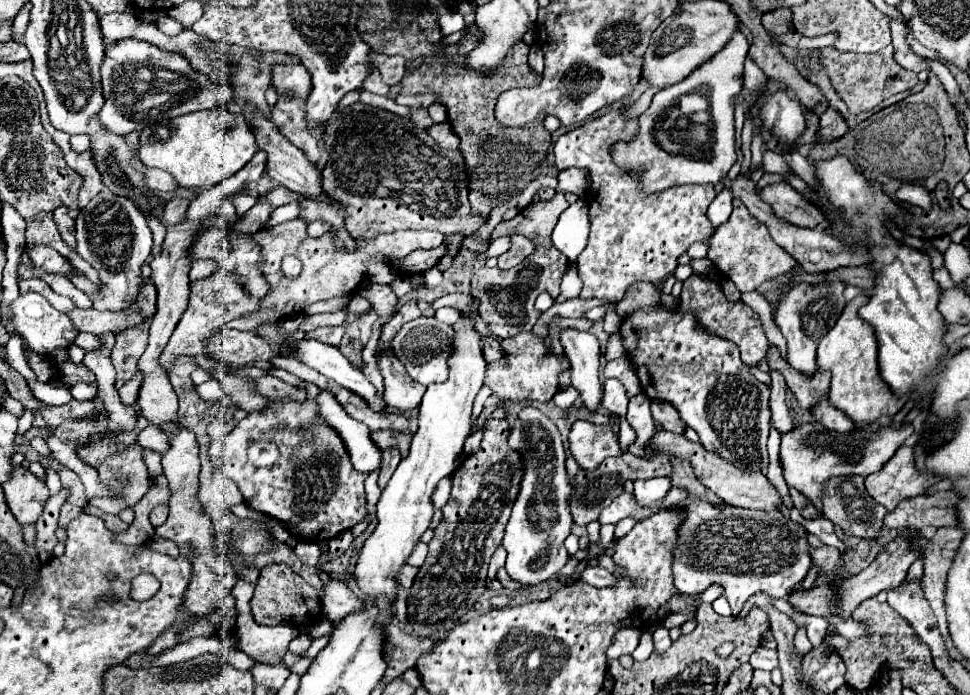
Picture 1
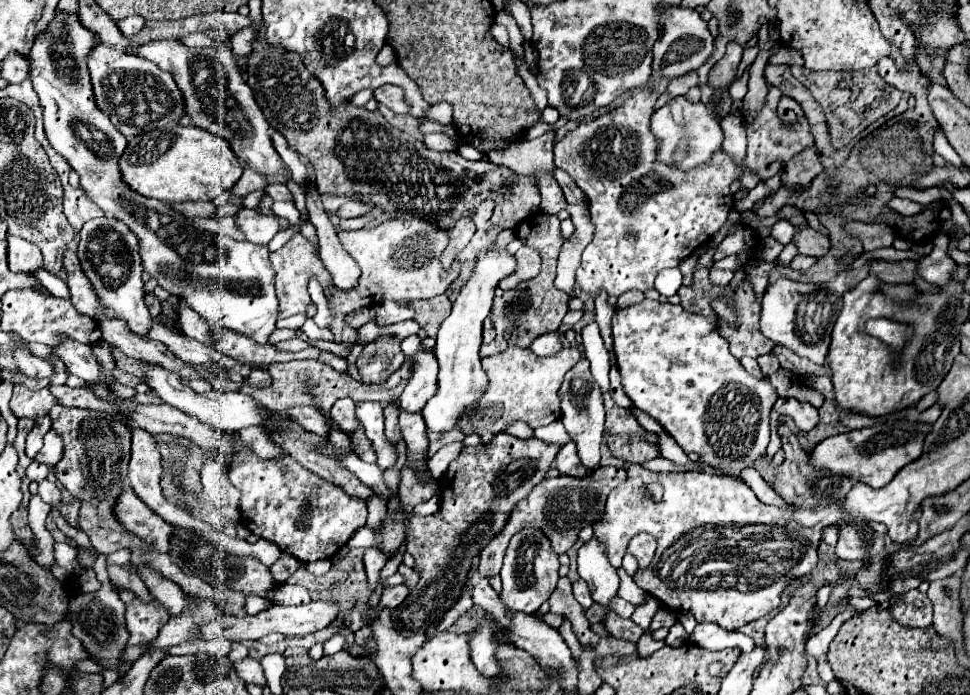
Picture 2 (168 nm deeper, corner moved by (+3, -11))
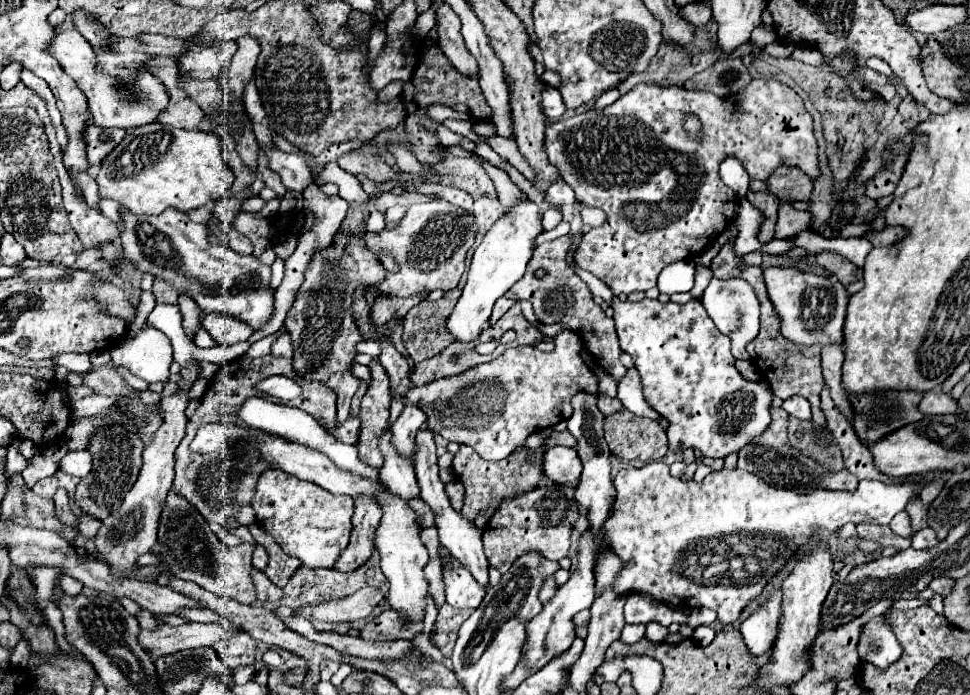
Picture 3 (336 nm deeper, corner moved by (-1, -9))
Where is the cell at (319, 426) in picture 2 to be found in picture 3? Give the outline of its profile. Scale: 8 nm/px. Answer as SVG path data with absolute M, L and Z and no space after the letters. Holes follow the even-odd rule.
M348 419L344 423L338 423L334 429L334 437L342 443L356 445L358 443L358 431L360 431L360 421L358 419Z

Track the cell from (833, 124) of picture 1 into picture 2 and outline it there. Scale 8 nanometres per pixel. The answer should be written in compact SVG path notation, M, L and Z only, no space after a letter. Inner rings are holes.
M810 147L802 149L786 163L782 181L786 187L808 187L818 173L822 173L820 153L814 147Z

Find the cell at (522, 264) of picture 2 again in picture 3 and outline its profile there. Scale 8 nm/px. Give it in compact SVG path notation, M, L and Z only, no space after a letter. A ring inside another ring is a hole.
M560 237L550 243L542 243L534 249L534 255L530 259L530 265L524 273L524 277L512 285L512 293L516 299L528 299L534 307L534 315L538 323L552 325L560 323L564 329L570 329L580 335L584 349L592 355L596 365L610 373L614 379L624 377L626 367L620 363L622 349L618 345L618 335L614 329L614 321L604 315L604 311L592 301L592 293L588 285L576 277L574 269L566 263L566 253L570 249L572 241L570 237Z

